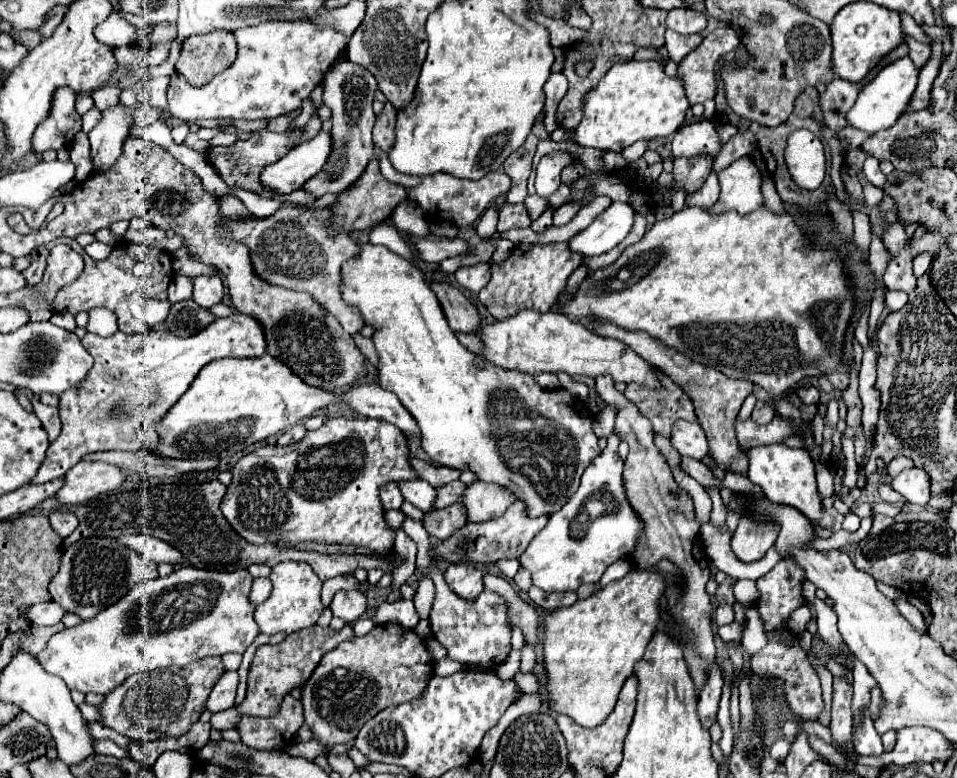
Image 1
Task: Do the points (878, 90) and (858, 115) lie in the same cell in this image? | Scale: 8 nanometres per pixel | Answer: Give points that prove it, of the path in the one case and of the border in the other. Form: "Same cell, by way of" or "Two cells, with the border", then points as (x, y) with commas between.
Same cell, by way of (867, 103)

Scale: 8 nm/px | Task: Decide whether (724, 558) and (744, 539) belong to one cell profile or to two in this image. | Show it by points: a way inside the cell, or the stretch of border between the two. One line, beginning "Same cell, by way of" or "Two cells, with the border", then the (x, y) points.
Two cells, with the border (731, 534), (732, 551), (735, 553), (735, 556), (738, 557), (739, 560), (745, 562), (759, 561), (774, 546)

